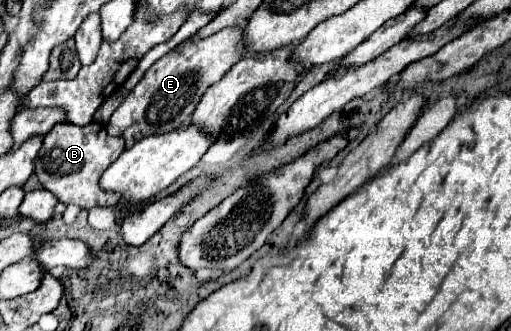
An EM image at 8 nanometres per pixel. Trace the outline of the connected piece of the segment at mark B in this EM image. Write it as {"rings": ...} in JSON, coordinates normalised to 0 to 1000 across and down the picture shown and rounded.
{"rings":[[[178,369],[170,381],[123,375],[108,381],[84,429],[80,465],[68,483],[68,526],[84,568],[104,580],[127,616],[151,616],[166,634],[182,622],[225,622],[237,598],[233,580],[205,580],[194,562],[194,538],[209,502],[217,502],[229,471],[245,453],[241,417],[221,417],[209,405],[202,375]]]}

